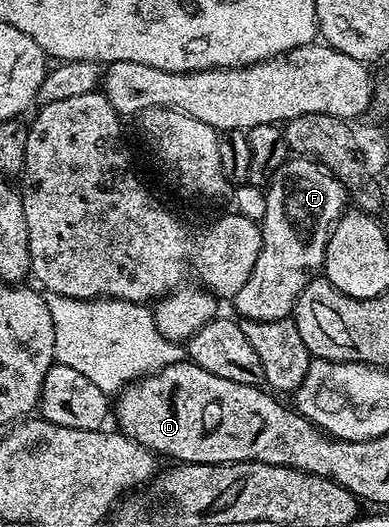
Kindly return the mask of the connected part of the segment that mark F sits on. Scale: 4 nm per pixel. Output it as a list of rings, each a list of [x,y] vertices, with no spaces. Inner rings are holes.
[[[288,159],[287,163],[274,173],[271,182],[271,188],[266,189],[267,206],[265,218],[261,222],[263,229],[261,254],[257,256],[257,262],[245,282],[245,286],[241,286],[241,290],[237,290],[237,294],[233,297],[236,312],[234,315],[243,320],[273,322],[274,320],[286,320],[294,313],[297,298],[303,293],[305,286],[320,275],[323,259],[327,253],[327,243],[331,238],[331,229],[349,208],[347,185],[342,184],[318,160]]]

